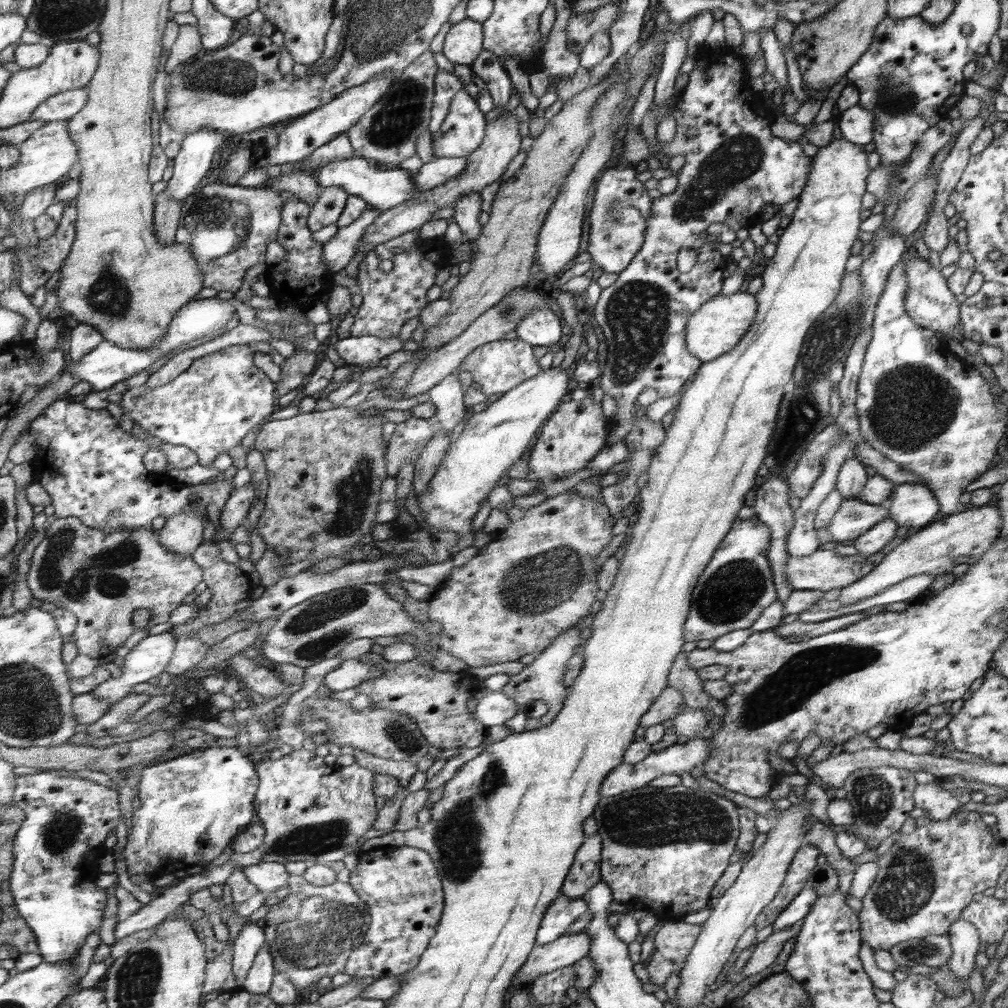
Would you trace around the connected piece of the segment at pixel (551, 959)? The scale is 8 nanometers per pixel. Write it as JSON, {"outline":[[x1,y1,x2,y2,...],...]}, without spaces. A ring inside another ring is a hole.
{"outline":[[581,931,568,934,546,945,538,945,529,954,529,959,522,966,522,973,514,977,515,987,512,989,527,989,534,978,548,974,558,969,566,969,576,965,588,957,593,939,590,934]]}

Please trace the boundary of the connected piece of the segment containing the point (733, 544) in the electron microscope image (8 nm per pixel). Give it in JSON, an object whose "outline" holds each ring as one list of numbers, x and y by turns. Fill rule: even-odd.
{"outline":[[740,520,729,530,728,536,721,542,720,548,714,553,708,568,701,574,696,588,693,590,693,604,689,618,685,622,686,642,714,640,724,637,734,630,751,628,762,612,777,600,776,584,773,582,773,568,769,562,770,540,773,532,760,520]]}

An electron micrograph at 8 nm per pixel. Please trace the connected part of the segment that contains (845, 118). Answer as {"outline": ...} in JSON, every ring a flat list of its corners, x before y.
{"outline":[[856,105,841,112,841,121,836,128,838,128,837,133,846,141,866,145,872,142,874,136,872,124,874,124,874,113]]}

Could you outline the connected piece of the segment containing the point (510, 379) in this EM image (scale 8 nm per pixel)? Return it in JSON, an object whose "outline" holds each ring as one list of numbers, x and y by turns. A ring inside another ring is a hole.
{"outline":[[516,338,516,340,508,340,506,348,475,349,468,358,462,360,458,370,470,372,473,380,482,388,481,391,491,397,492,394,509,393,522,382,529,381,530,378,542,373,544,367,540,368,538,358,534,356,534,348,528,342]]}

